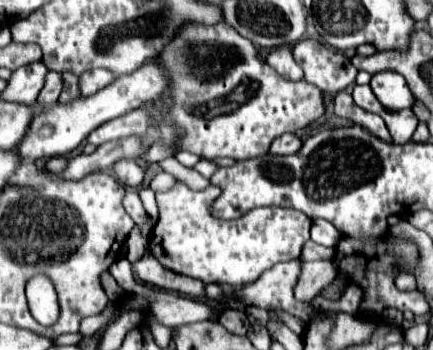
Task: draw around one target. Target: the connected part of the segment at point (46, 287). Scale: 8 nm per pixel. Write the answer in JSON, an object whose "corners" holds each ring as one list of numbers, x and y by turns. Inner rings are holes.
{"corners":[[35,275,27,283,27,303,33,319,41,325,53,325,59,319,57,293,49,277]]}

